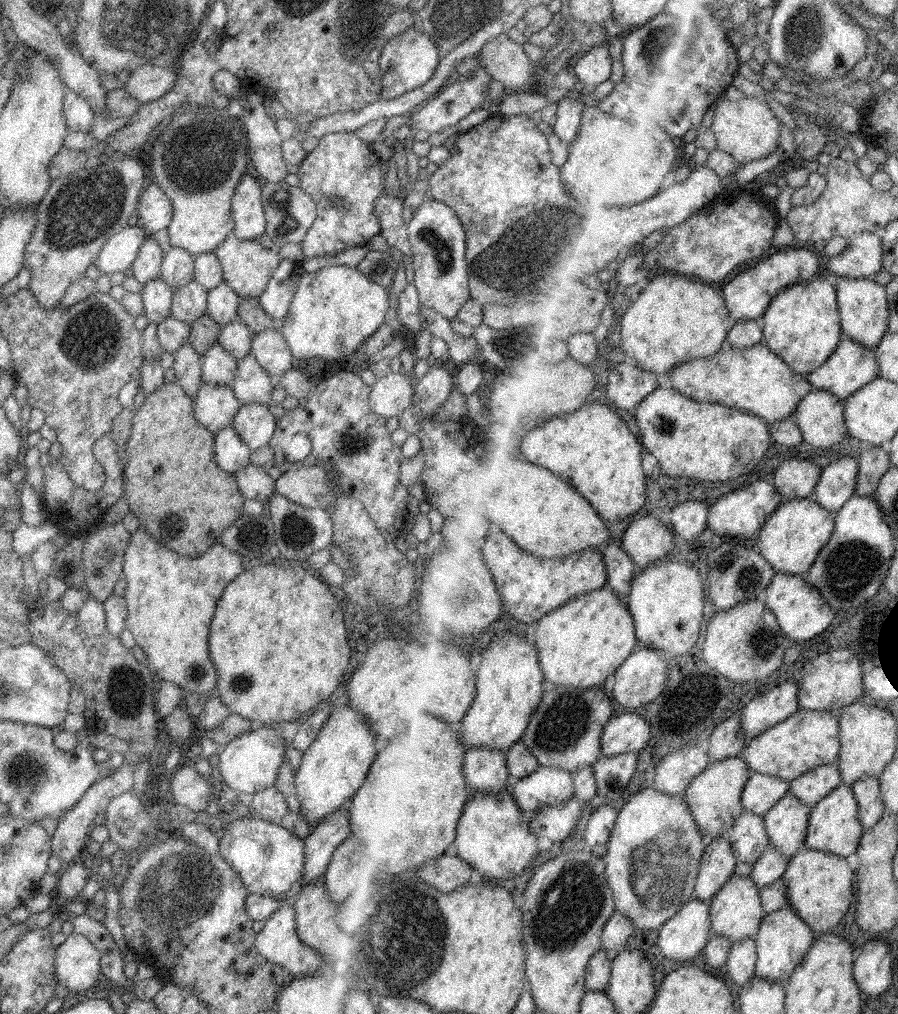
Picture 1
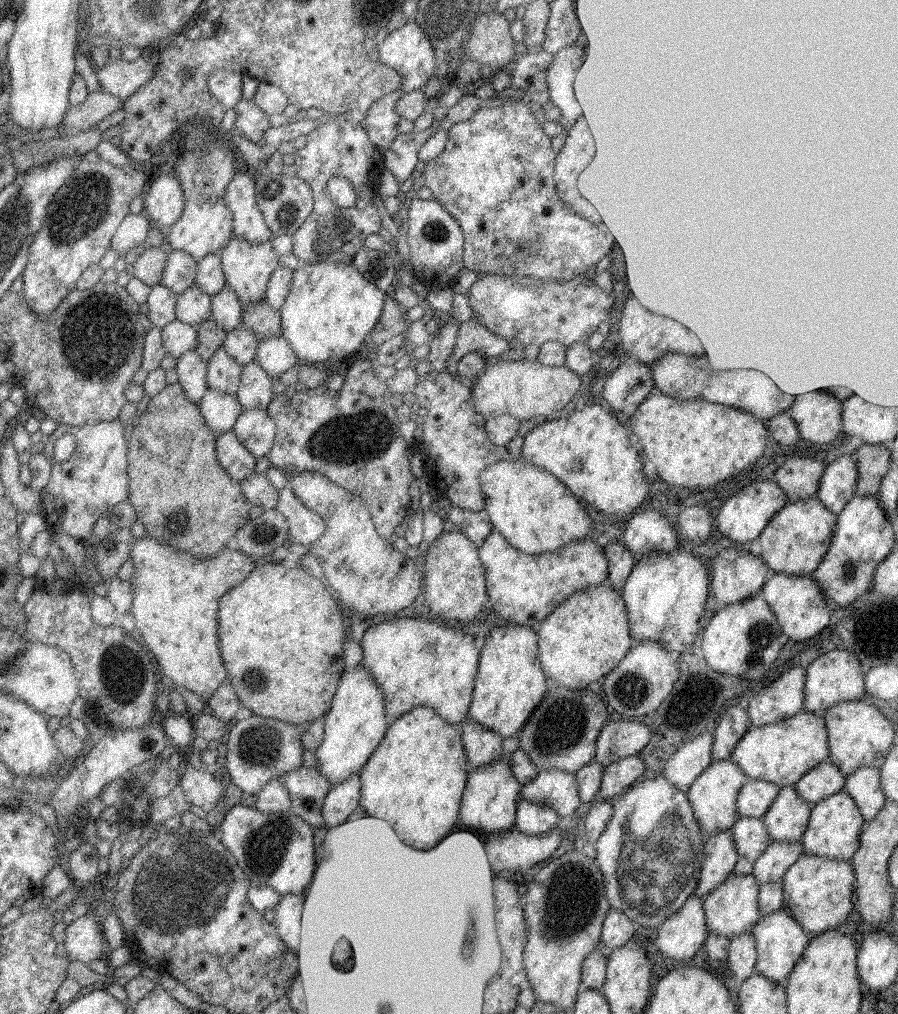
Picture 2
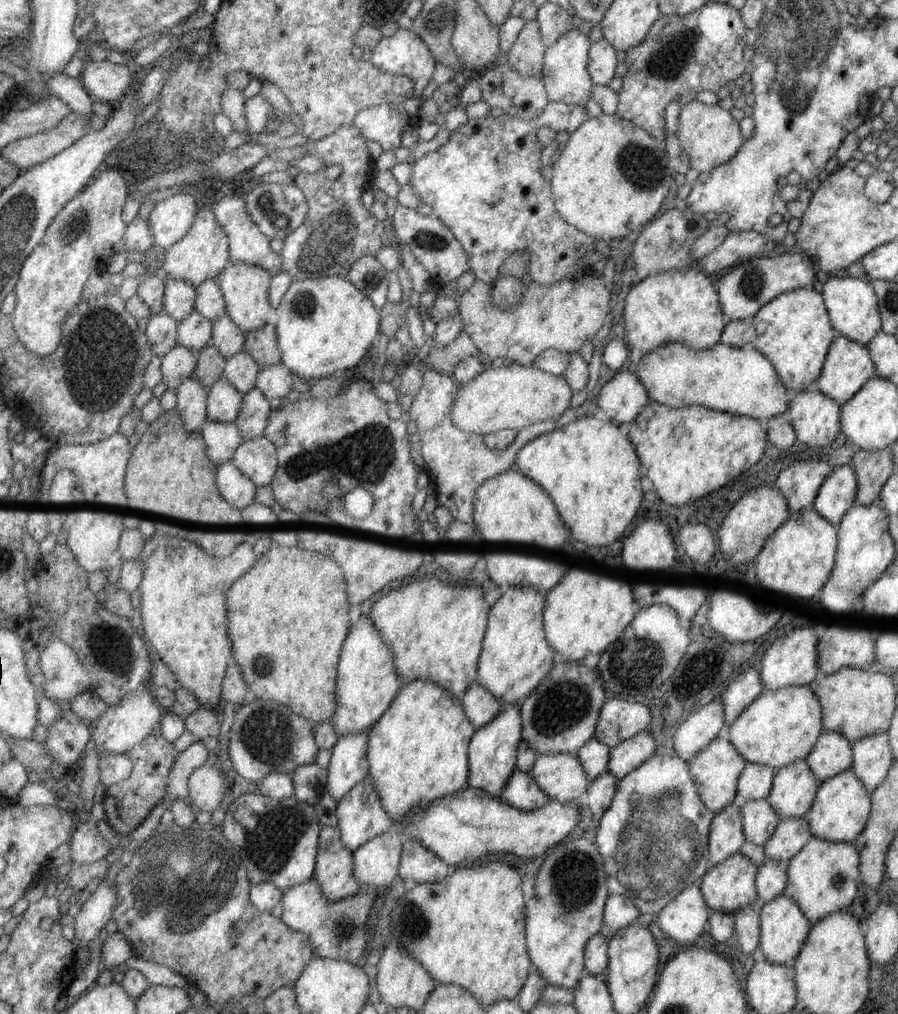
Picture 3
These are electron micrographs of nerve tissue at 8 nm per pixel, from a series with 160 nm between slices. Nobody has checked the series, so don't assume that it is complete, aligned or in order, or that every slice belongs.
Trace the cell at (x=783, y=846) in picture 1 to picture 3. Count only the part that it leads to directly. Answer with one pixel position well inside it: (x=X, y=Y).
(x=793, y=790)

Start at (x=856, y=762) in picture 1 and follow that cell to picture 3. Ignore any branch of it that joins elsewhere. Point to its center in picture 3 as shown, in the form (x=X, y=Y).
(x=857, y=703)

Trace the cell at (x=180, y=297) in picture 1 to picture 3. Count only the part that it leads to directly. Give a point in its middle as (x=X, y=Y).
(x=194, y=332)

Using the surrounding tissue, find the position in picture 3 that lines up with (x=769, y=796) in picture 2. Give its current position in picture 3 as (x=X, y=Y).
(x=771, y=782)

